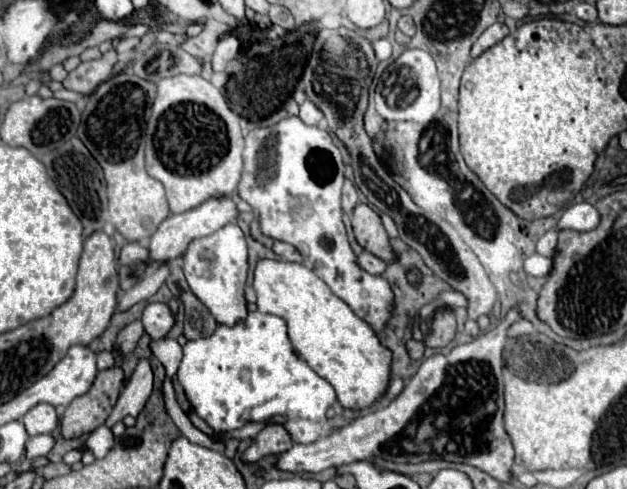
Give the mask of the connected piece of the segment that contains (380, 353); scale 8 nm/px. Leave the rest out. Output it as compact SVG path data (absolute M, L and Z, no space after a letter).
M261 258L255 266L253 288L259 312L275 314L287 322L289 340L295 350L335 388L343 408L361 410L375 404L385 394L391 352L381 344L371 326L337 298L313 270L297 262Z

